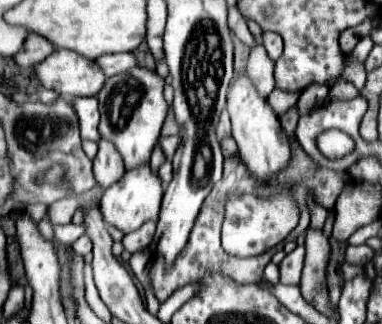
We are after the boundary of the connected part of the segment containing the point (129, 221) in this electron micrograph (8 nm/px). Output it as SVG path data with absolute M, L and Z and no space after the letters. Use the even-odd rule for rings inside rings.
M144 165L138 169L126 171L118 183L114 183L110 189L104 191L104 195L100 199L100 211L108 225L114 225L124 235L128 235L128 233L136 231L144 221L158 217L162 193L164 193L164 189L162 189L160 179L156 175L152 175L148 165Z

